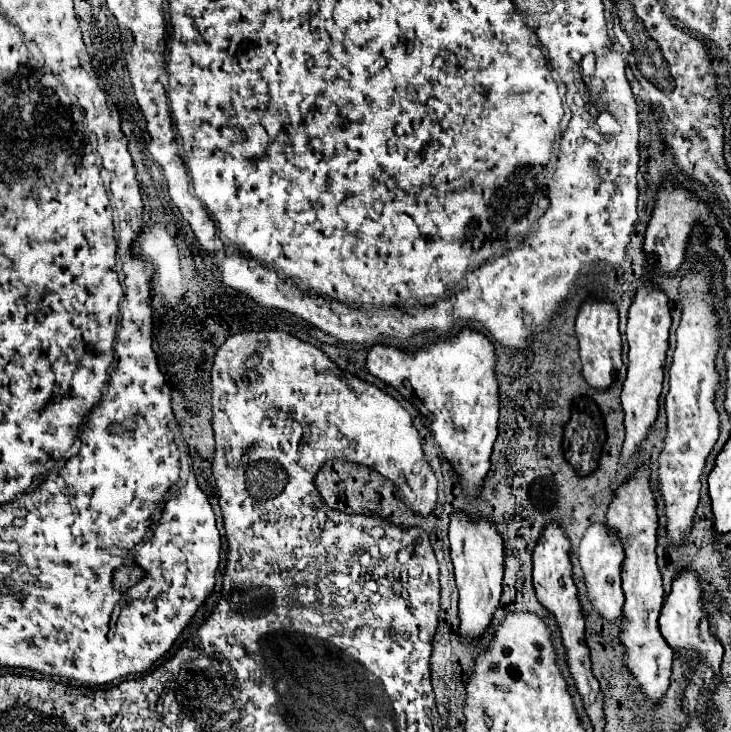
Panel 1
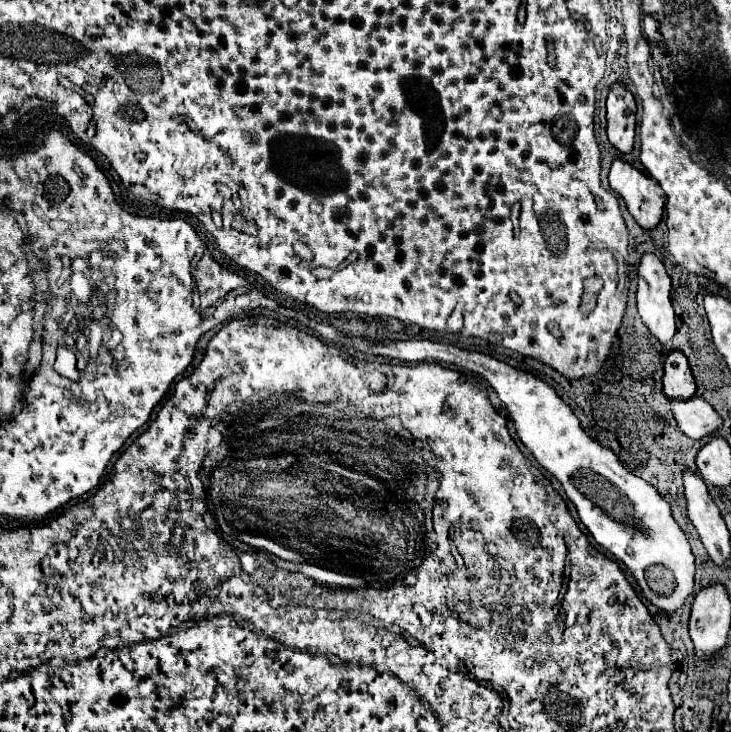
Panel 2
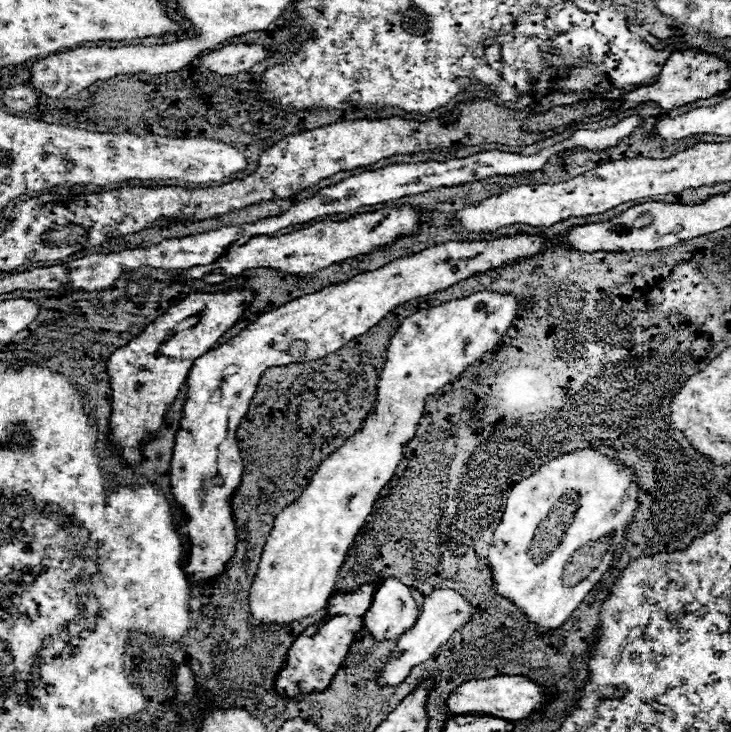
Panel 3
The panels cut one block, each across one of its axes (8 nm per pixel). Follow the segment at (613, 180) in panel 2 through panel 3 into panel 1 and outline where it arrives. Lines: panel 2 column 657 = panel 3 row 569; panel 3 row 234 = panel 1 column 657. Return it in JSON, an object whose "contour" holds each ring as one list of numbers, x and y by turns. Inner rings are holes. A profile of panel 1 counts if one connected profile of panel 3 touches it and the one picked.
{"contour":[[640,466,634,476,620,484,614,492,612,504,606,514,606,524,618,530,618,536,624,544,624,564,622,564,622,588,626,594,624,604,624,624,620,632,620,640,626,648,624,664,638,680,642,692,648,696,650,704,660,704,668,690,668,676,672,672,672,648,664,640,658,628,658,616,664,602,662,576,656,566,656,532,658,532,658,512,656,500,650,488,650,468]]}

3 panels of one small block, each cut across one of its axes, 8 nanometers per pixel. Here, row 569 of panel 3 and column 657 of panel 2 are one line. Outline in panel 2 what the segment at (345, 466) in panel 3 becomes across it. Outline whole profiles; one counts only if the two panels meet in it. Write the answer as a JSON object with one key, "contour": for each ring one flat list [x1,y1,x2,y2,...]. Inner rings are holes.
{"contour":[[644,254,638,268,638,314,652,336,662,344,676,334,676,316,670,300,670,276,654,254]]}

